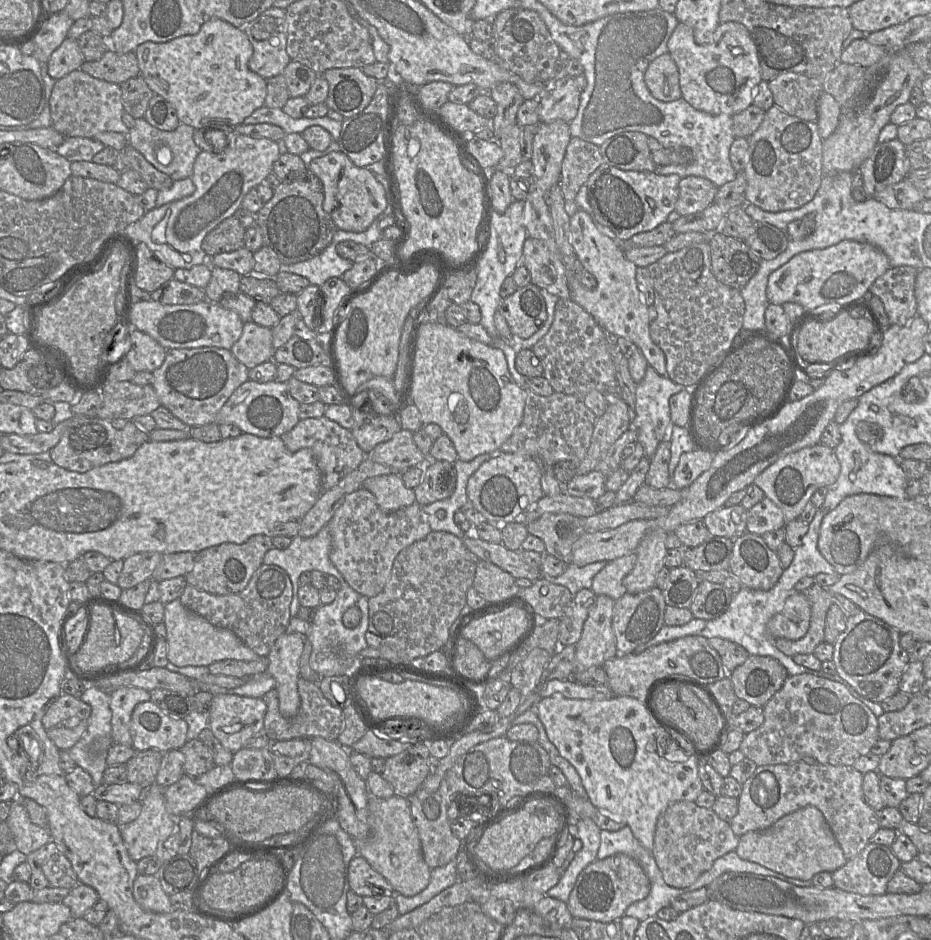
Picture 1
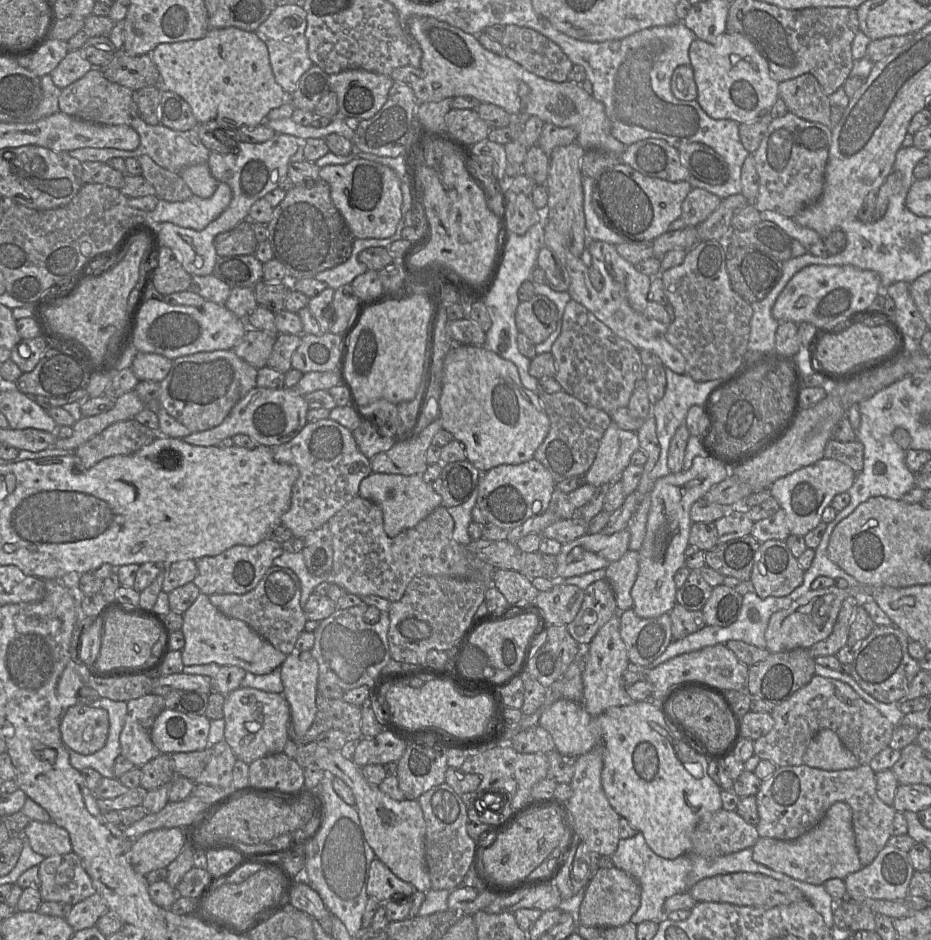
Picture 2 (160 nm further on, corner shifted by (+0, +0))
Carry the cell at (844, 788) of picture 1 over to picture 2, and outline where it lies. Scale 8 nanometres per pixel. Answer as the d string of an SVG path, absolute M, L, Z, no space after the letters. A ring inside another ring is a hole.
M805 764L777 767L771 776L762 780L755 797L759 814L756 829L761 838L794 840L814 828L836 802L844 802L851 808L858 856L863 867L871 864L892 836L896 810L877 796L875 771L869 765L835 771Z

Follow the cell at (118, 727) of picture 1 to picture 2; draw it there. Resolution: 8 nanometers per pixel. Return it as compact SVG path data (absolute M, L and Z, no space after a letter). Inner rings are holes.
M153 693L127 701L127 713L119 741L121 754L134 767L140 768L161 754L151 741L151 730L164 709L164 697Z

